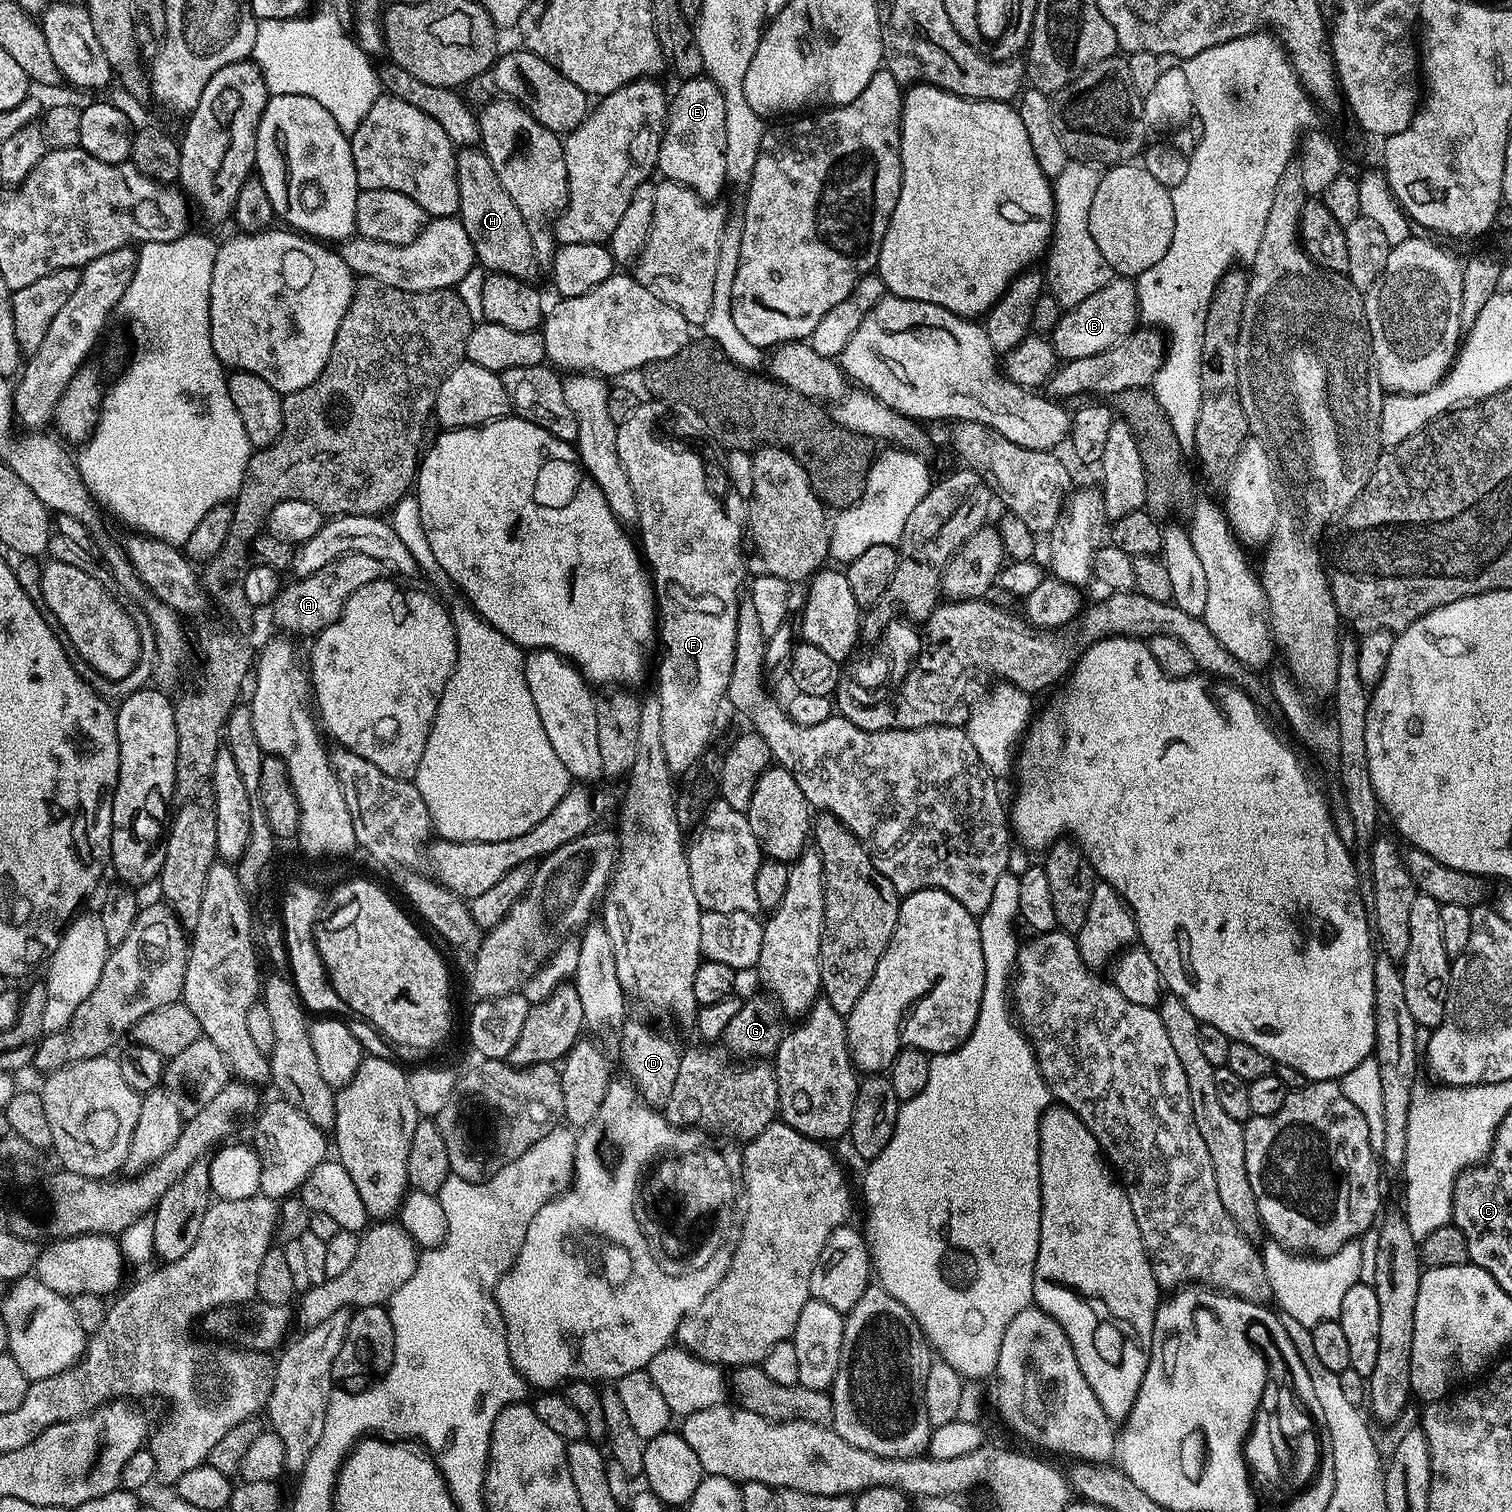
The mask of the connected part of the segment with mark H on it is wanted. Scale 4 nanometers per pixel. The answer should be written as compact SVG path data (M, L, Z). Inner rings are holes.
M461 147L456 153L456 173L460 195L458 218L476 246L479 267L492 274L531 281L538 265L534 242L530 242L530 230L522 214L518 214L518 206L514 206L514 198L510 198L506 186L498 182L498 174L494 166L490 166L490 158L486 158L483 147Z

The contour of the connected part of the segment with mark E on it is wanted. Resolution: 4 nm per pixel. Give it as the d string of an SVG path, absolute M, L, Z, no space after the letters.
M701 74L692 80L683 81L681 88L671 93L668 105L668 124L664 128L662 146L658 150L656 163L659 175L664 180L672 180L694 190L703 200L719 201L720 191L726 188L726 102L722 98L722 90L718 90L715 82L707 75Z

